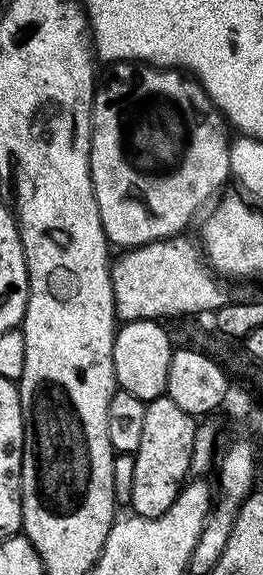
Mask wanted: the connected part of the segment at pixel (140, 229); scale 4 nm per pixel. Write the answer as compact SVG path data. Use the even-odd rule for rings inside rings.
M116 62L97 79L96 90L92 98L92 145L90 146L90 174L94 186L94 198L98 202L98 214L102 218L104 232L108 235L109 245L120 247L120 250L137 248L155 240L169 240L171 236L179 236L185 231L184 227L192 220L192 215L204 203L215 201L221 195L223 186L232 176L230 166L229 125L224 115L214 106L214 102L206 94L199 80L183 71L174 68L153 68L151 66L137 66L132 62Z

